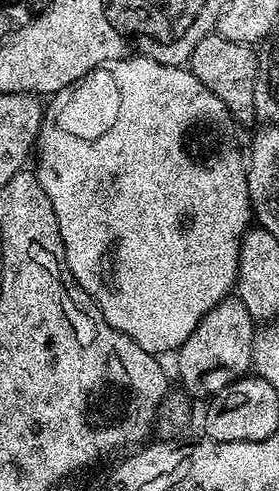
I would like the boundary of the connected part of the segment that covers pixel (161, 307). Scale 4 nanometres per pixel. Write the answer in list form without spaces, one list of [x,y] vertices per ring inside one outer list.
[[[128,57],[111,65],[104,65],[90,71],[75,83],[50,96],[46,104],[43,120],[39,126],[39,138],[33,148],[33,170],[41,181],[41,189],[53,205],[57,217],[57,229],[65,245],[65,261],[73,277],[89,293],[89,297],[101,309],[105,321],[114,331],[128,335],[141,349],[152,353],[159,351],[174,352],[197,329],[197,325],[223,299],[232,294],[235,280],[239,277],[239,250],[248,227],[253,223],[245,155],[227,140],[222,131],[226,123],[232,122],[225,101],[217,93],[209,93],[201,81],[186,66],[173,63],[158,63],[146,57]]]

